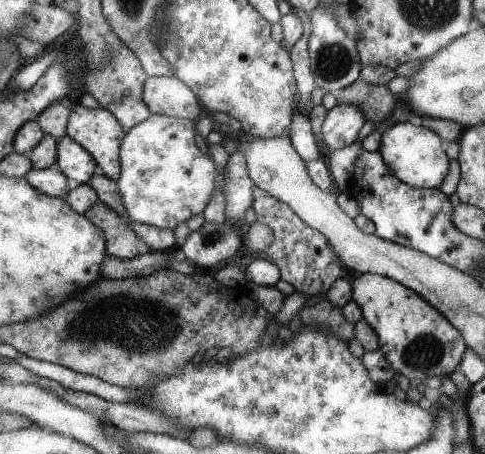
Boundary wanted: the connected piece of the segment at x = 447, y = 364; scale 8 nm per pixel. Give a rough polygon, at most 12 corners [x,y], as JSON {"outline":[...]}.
{"outline":[[353,274],[352,301],[396,374],[456,371],[467,345],[397,280]]}

